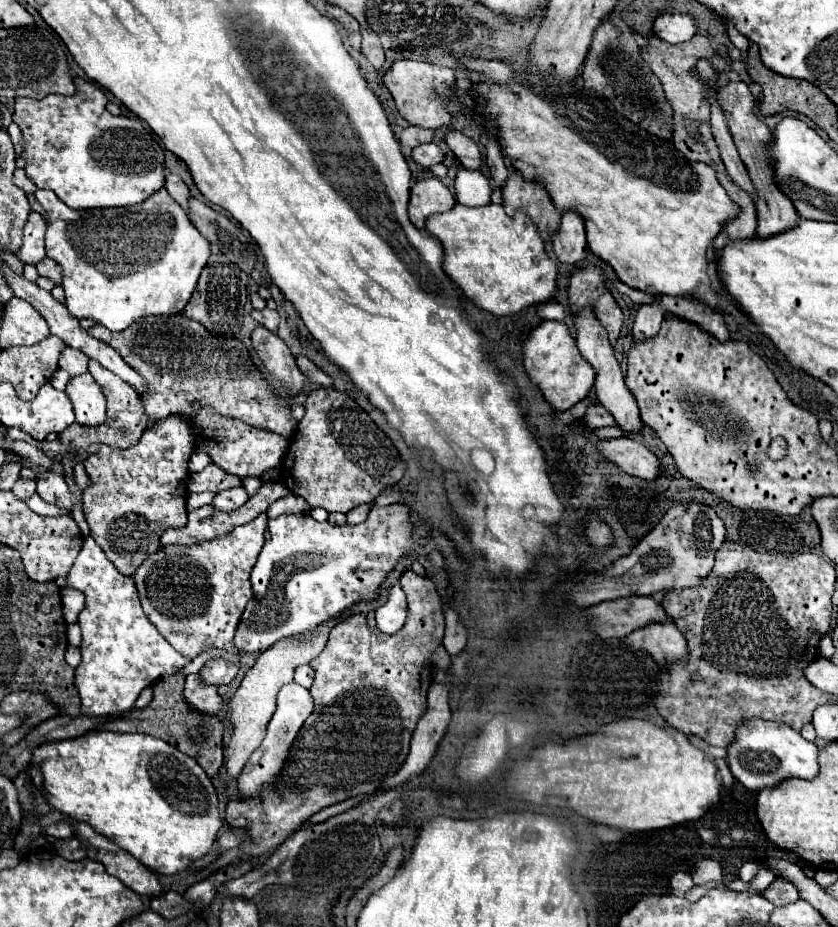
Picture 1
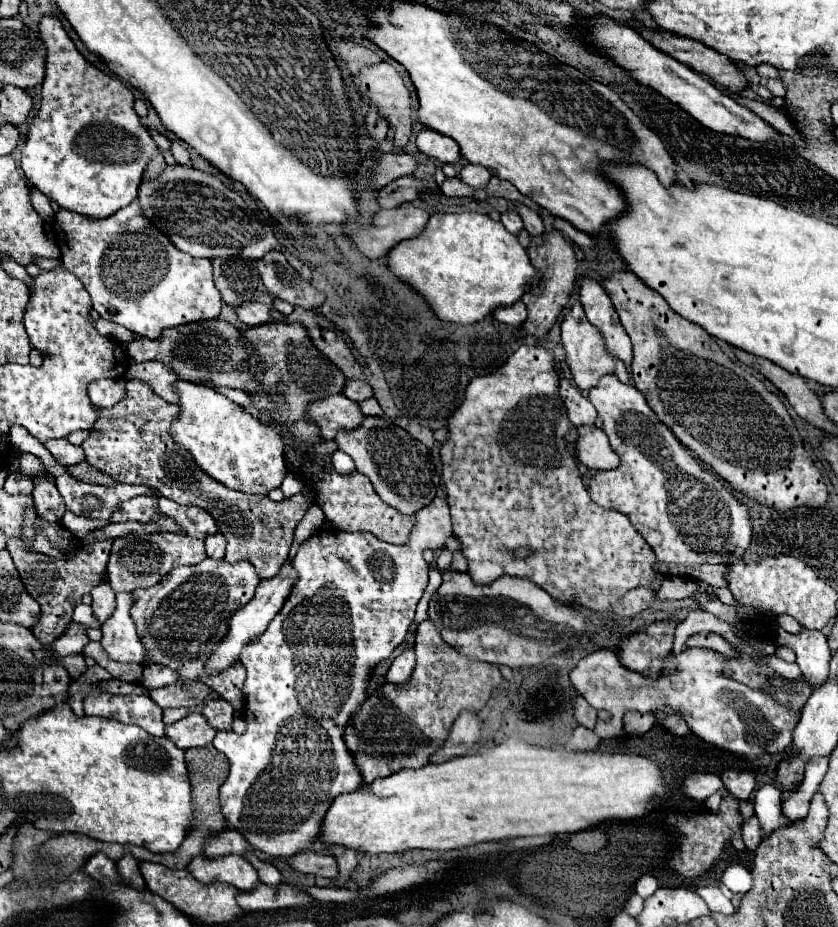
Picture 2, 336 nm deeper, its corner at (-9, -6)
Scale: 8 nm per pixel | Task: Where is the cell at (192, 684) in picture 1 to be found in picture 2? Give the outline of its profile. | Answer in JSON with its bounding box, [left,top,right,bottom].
[166,714,216,750]

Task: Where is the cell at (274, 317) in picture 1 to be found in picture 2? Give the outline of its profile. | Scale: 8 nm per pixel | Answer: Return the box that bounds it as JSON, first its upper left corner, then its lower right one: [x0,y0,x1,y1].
[236,302,272,326]

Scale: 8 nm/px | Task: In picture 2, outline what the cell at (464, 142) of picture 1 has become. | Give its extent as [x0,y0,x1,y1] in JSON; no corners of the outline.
[418,128,460,164]

